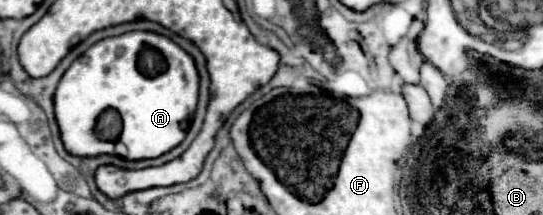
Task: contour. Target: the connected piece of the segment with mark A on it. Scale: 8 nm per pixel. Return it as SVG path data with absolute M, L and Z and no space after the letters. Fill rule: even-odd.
M126 32L122 36L104 38L96 42L72 62L72 66L64 72L54 92L54 114L56 114L56 124L60 128L60 138L64 142L66 152L80 158L94 158L102 154L112 154L114 150L110 142L98 140L94 136L94 120L106 108L118 108L122 116L120 142L127 148L127 154L123 158L146 160L146 158L158 158L166 154L168 150L176 148L184 140L190 128L190 116L196 110L196 102L198 102L198 72L196 72L194 60L166 36L160 36L154 32ZM148 54L150 54L150 76L146 74L146 68L144 68Z

